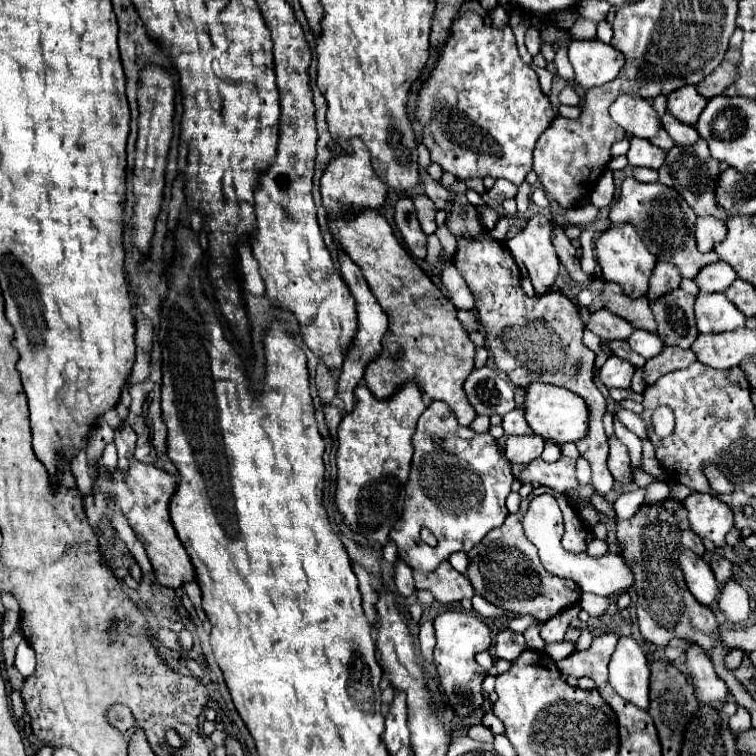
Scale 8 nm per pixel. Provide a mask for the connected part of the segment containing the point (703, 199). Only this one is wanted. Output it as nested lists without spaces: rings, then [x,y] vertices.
[[[698,137],[696,145],[676,145],[666,153],[664,165],[658,169],[660,173],[660,183],[666,187],[676,189],[686,201],[688,205],[696,211],[696,215],[704,215],[704,213],[712,213],[714,217],[720,217],[720,221],[724,221],[724,217],[728,215],[716,201],[716,181],[720,177],[720,161],[716,161],[710,151],[708,145],[702,137]]]

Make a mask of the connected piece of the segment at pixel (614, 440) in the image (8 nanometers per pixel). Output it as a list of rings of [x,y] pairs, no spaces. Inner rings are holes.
[[[610,437],[610,455],[608,455],[608,469],[612,473],[612,477],[620,483],[628,483],[632,481],[630,475],[630,457],[628,457],[628,447],[618,439],[618,437]]]

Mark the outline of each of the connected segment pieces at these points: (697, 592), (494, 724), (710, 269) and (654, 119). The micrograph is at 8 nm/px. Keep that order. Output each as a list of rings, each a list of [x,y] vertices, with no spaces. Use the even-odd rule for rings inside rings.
[[[682,553],[680,565],[682,565],[686,585],[688,585],[690,593],[698,599],[698,603],[702,603],[706,607],[710,603],[714,603],[720,595],[720,587],[718,587],[718,581],[716,581],[710,565],[694,553]]]
[[[488,711],[488,713],[484,713],[484,717],[482,717],[482,723],[492,731],[492,733],[504,733],[504,725],[502,725],[502,721],[492,713],[492,711]]]
[[[716,261],[704,267],[694,281],[698,283],[702,293],[716,293],[716,291],[726,291],[734,283],[734,279],[736,279],[734,269],[724,261]]]
[[[620,95],[610,107],[610,117],[622,129],[626,129],[628,135],[648,141],[656,137],[658,131],[662,129],[660,117],[654,111],[654,107],[646,99],[632,95]]]

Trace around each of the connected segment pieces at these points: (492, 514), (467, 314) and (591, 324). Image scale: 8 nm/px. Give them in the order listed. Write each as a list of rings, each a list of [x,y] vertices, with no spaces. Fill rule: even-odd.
[[[432,401],[426,407],[426,411],[420,415],[418,429],[412,437],[412,445],[414,445],[414,457],[412,457],[412,469],[410,469],[410,479],[406,487],[406,493],[408,493],[406,507],[404,507],[404,515],[398,521],[398,525],[392,527],[390,539],[398,545],[400,559],[404,559],[414,569],[430,571],[430,569],[436,569],[436,565],[448,559],[452,553],[470,551],[478,541],[482,541],[482,537],[488,531],[504,523],[508,515],[504,499],[510,493],[514,475],[512,475],[510,461],[504,457],[504,451],[498,439],[494,439],[490,433],[478,435],[470,427],[462,427],[456,421],[452,409],[448,409],[444,401]],[[432,435],[440,435],[444,443],[442,445],[432,443]],[[422,527],[428,527],[436,535],[438,539],[436,547],[430,547],[420,539]]]
[[[458,309],[458,319],[462,321],[462,325],[470,331],[476,331],[478,329],[478,323],[476,323],[476,317],[474,317],[474,311],[464,311],[464,309]]]
[[[600,309],[600,311],[592,313],[592,317],[590,317],[590,321],[588,321],[586,327],[592,333],[596,333],[598,337],[602,337],[604,341],[610,341],[610,339],[626,339],[634,331],[632,323],[628,323],[626,319],[610,313],[608,309]]]

